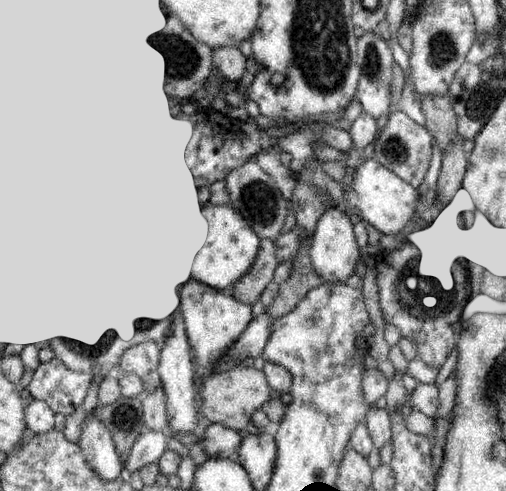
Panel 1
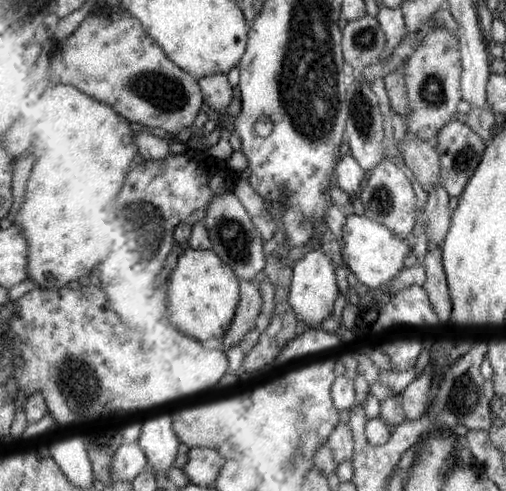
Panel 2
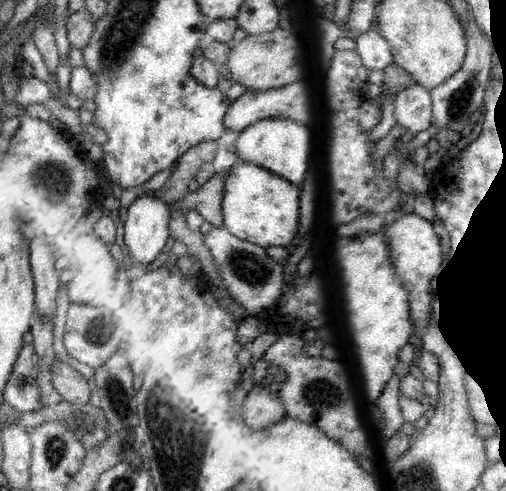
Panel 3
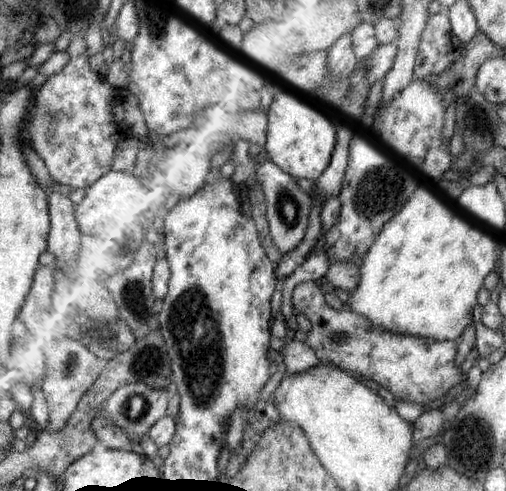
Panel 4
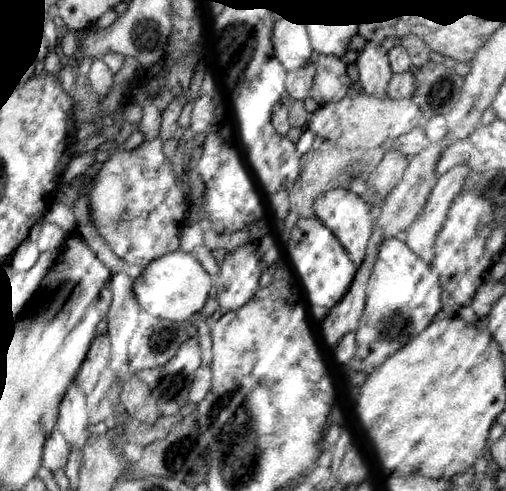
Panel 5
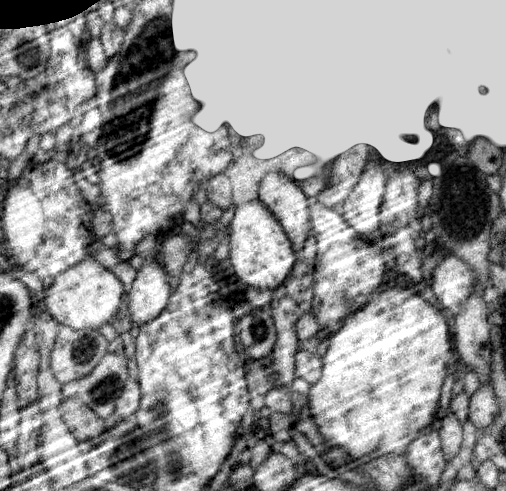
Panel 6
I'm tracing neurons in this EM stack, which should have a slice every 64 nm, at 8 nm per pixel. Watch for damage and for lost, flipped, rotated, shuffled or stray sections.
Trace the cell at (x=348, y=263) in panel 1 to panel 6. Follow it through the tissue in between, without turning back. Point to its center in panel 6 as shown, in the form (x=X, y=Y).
(x=149, y=294)

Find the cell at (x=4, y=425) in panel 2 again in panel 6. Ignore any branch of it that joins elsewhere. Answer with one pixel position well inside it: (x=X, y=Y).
(x=485, y=154)

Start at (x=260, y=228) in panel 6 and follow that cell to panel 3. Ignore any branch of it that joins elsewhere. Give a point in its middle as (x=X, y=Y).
(x=259, y=209)

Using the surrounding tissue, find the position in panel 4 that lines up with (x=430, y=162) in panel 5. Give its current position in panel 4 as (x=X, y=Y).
(x=374, y=64)

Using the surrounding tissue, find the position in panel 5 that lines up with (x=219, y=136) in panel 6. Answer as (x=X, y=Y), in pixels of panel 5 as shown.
(x=284, y=151)

